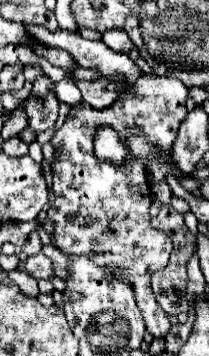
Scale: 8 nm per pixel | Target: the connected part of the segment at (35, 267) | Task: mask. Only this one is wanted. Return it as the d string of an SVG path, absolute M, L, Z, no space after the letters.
M42 252L36 254L36 256L30 256L26 262L20 262L20 270L28 272L36 280L42 280L42 278L48 280L48 278L52 278L56 274L54 266L52 266L52 260L48 260Z

